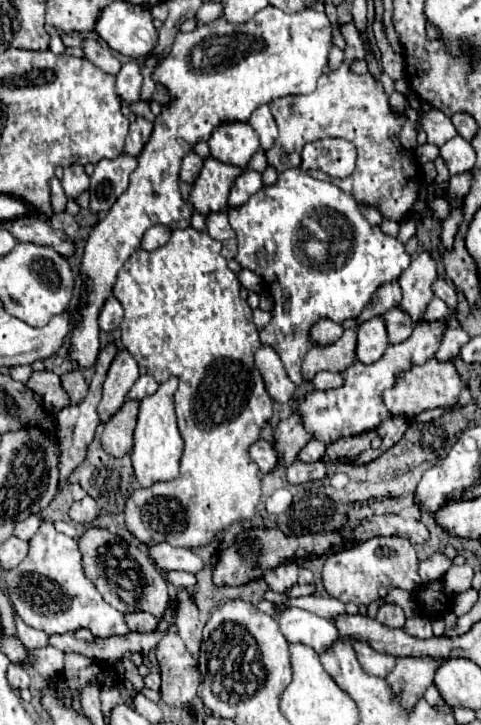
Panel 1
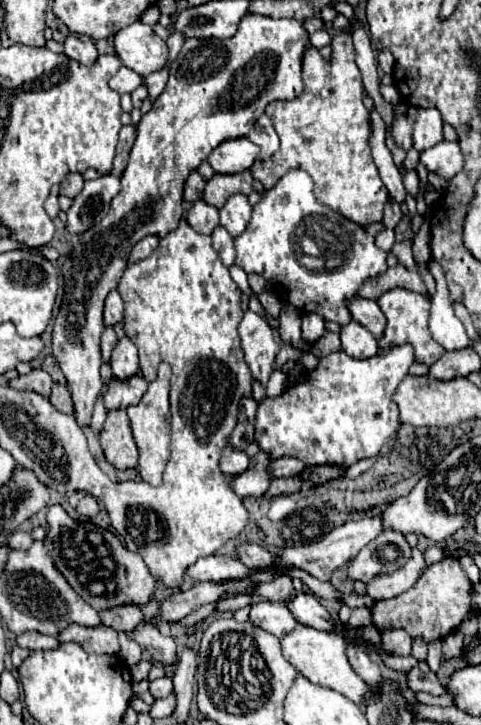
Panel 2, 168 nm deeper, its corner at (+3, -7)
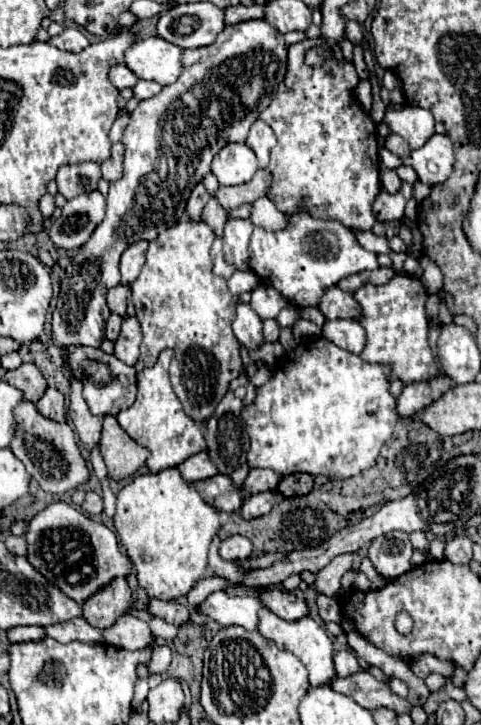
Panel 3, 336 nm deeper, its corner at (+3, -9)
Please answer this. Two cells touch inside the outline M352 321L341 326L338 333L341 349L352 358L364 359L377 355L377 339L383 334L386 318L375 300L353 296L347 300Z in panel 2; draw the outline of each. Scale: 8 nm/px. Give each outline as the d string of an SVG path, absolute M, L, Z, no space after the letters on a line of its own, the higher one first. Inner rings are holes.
M353 296L347 300L347 309L351 313L352 321L365 326L376 339L380 338L385 330L386 318L375 300Z
M351 321L338 333L341 349L352 358L364 359L377 355L377 339L365 326Z

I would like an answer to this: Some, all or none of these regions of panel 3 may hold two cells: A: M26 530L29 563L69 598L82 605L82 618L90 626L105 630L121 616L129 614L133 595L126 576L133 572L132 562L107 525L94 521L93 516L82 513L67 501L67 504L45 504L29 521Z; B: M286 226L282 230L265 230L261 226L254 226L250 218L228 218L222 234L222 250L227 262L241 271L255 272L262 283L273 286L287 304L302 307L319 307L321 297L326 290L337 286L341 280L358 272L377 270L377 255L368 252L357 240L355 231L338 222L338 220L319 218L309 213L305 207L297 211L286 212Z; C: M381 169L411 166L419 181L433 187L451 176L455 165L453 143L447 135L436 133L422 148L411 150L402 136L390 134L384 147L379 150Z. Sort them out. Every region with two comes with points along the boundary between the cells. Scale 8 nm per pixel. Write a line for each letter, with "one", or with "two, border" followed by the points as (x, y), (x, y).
A: two, border (125, 578), (116, 577), (106, 587), (95, 592), (84, 605)
B: two, border (254, 226), (247, 245), (247, 262), (251, 269)
C: two, border (383, 147), (401, 157), (411, 151)

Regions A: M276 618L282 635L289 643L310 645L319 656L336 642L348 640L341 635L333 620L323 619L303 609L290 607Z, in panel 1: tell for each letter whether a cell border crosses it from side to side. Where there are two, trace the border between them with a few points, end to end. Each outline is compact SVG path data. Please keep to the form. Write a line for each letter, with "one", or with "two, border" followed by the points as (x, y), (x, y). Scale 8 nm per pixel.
A: one

